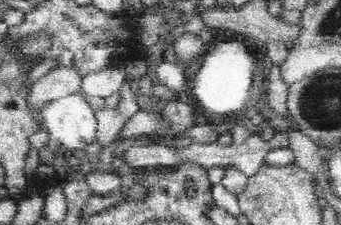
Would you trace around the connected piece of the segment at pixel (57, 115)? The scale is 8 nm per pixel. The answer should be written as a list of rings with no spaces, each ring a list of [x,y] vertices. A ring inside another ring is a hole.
[[[81,94],[66,95],[48,103],[42,109],[42,114],[45,117],[46,132],[56,145],[61,144],[65,149],[76,154],[83,151],[85,157],[86,147],[94,142],[97,143],[97,131],[99,131],[99,128],[97,128],[96,112]]]

